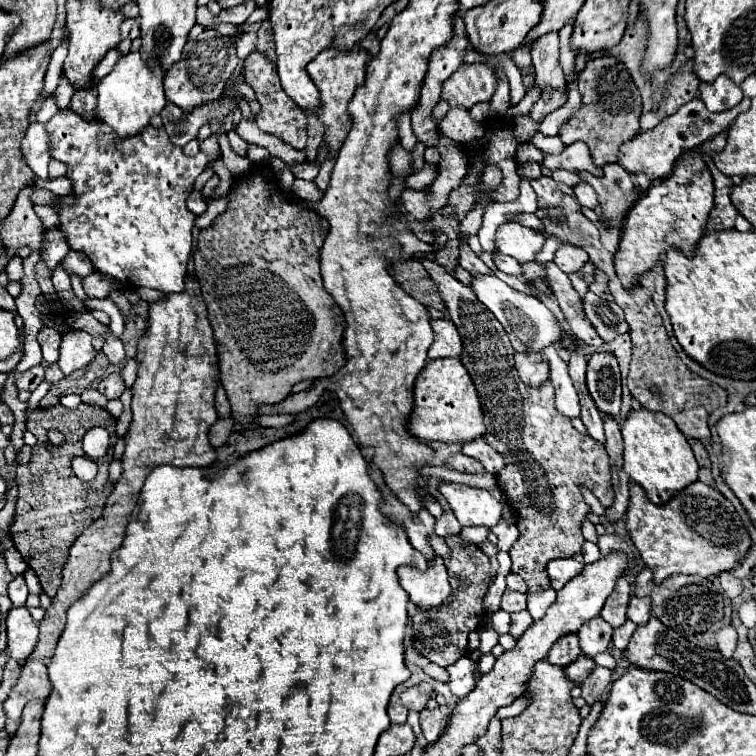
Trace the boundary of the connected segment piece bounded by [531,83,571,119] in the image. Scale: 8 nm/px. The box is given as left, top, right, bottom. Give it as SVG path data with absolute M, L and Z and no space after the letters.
M567 83L565 93L557 93L557 91L553 91L553 89L545 89L545 93L541 93L539 101L533 105L533 109L531 109L531 117L533 117L533 119L543 119L543 117L549 115L551 111L559 109L559 107L567 101L567 93L569 93L569 89L571 89L571 83Z

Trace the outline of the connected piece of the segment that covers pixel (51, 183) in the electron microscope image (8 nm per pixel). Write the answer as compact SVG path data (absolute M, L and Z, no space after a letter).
M59 177L59 179L49 179L49 181L41 181L37 179L35 183L39 189L49 189L53 195L69 195L71 193L71 181L67 177Z

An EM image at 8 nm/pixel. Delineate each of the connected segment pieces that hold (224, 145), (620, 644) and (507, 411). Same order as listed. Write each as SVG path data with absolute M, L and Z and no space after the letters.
M219 129L217 131L217 137L219 137L219 146L222 152L221 159L229 169L229 171L235 175L243 175L251 169L251 162L246 157L238 156L229 145L229 139L227 139L227 131L225 129Z
M627 619L621 627L617 627L615 633L613 633L613 645L623 651L623 649L627 647L627 643L629 643L629 639L631 639L635 627L637 627L637 625L635 625L633 621L629 621L629 619Z
M423 259L421 265L437 283L449 317L463 339L463 353L459 359L479 393L487 427L483 439L505 459L505 469L497 473L497 483L507 497L507 505L519 519L519 539L509 551L513 561L511 571L527 581L529 591L545 589L549 587L547 563L557 557L573 557L575 553L581 553L585 543L581 523L591 507L583 499L579 486L591 490L603 507L613 503L609 455L603 445L597 445L595 439L579 433L571 425L571 419L565 419L565 415L555 409L551 381L545 381L541 387L525 387L517 377L513 363L515 351L503 325L475 297L473 289L459 283L435 261Z

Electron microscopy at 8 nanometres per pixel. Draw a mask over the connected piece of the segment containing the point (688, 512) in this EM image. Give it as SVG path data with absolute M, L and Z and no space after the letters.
M695 481L663 505L651 503L637 483L629 485L629 493L631 501L625 515L627 531L633 545L639 549L641 559L653 571L653 581L657 585L673 573L709 577L729 571L751 547L751 539L735 507L715 487Z

